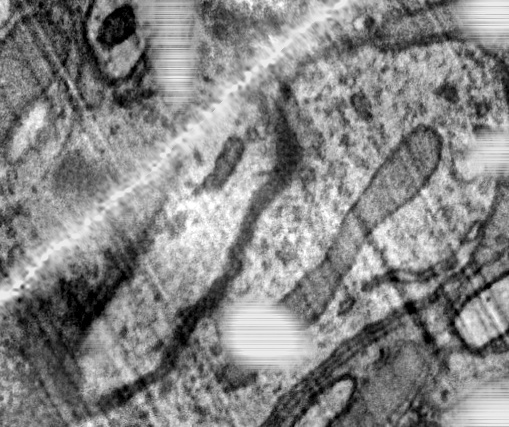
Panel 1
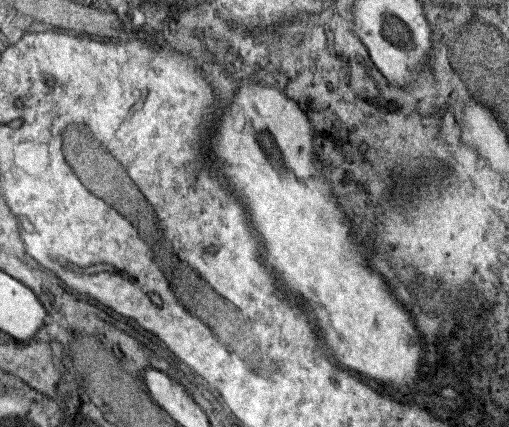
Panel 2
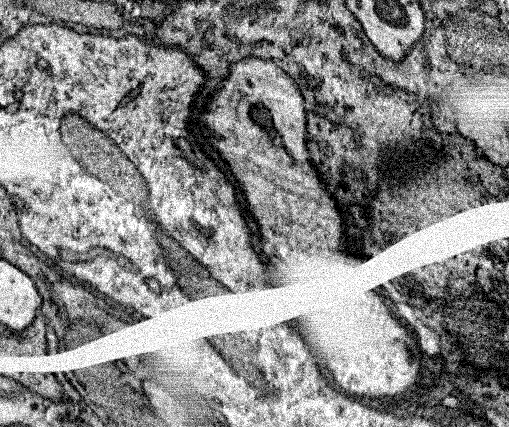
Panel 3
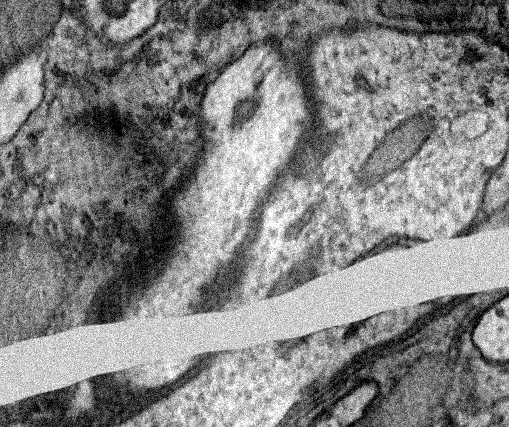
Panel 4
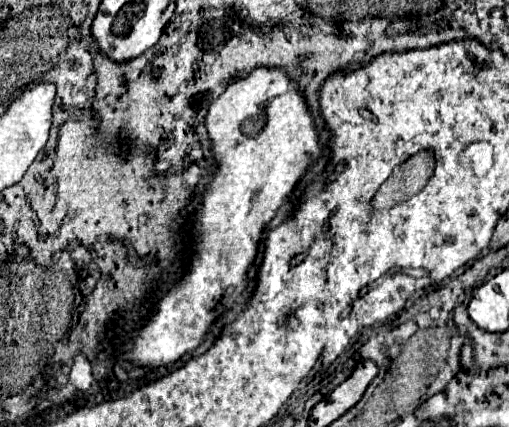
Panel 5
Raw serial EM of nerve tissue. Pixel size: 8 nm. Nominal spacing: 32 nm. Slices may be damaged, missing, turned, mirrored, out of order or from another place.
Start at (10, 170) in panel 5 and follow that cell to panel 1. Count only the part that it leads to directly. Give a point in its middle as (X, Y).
(37, 120)

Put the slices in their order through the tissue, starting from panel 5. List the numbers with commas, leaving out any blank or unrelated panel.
5, 4, 3, 2, 1

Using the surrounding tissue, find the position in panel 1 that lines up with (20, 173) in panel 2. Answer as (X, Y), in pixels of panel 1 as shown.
(480, 181)

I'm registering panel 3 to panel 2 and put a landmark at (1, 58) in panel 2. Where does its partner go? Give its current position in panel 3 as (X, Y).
(0, 49)

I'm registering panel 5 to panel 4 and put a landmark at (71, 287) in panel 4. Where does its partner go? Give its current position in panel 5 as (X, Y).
(76, 311)

